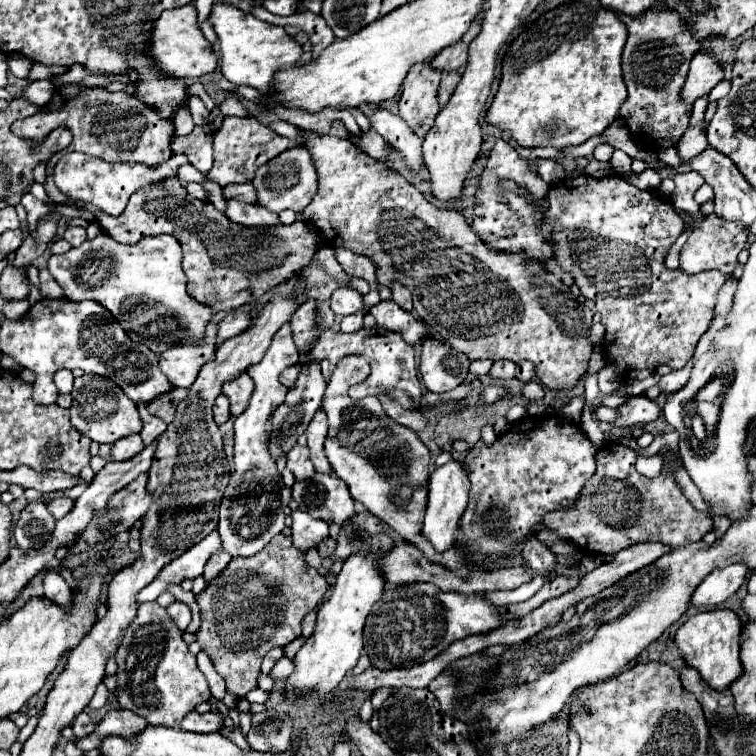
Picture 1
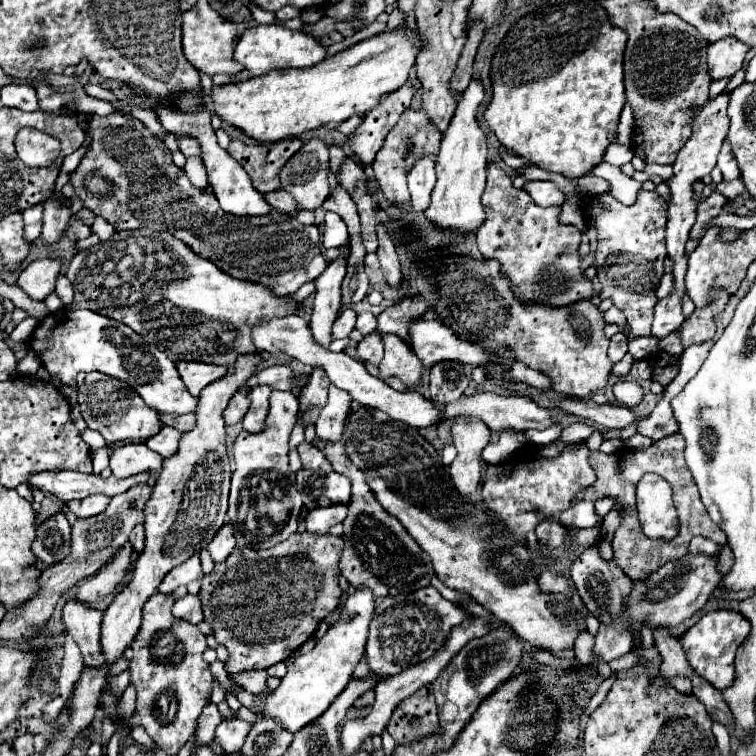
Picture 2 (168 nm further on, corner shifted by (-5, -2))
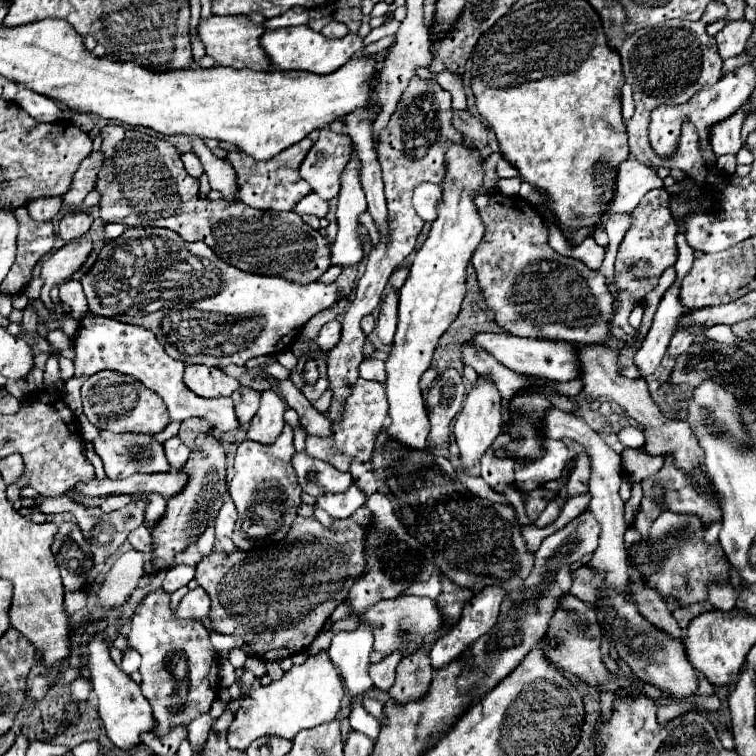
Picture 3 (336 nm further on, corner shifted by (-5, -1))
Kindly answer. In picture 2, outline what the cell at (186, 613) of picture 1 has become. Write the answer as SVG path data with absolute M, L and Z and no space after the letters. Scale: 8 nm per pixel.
M188 594L188 596L180 598L180 600L176 600L174 606L172 606L172 614L178 620L186 620L190 624L202 622L202 604L200 604L200 598Z

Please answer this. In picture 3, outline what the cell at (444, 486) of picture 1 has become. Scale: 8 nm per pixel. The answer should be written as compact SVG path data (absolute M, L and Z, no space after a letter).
M480 375L466 397L462 411L454 419L454 435L460 447L460 467L462 469L472 471L476 461L490 449L492 441L498 437L500 427L502 427L502 403L504 399L502 395L498 395L498 389L494 387L494 383L490 383L490 379L482 379Z

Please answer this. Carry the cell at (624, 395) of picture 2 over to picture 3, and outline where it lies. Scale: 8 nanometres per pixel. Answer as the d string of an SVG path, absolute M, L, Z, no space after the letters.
M582 345L582 349L578 349L578 355L580 355L580 365L582 365L584 395L588 395L592 399L616 401L618 405L622 405L634 421L638 421L642 427L646 427L644 429L644 435L646 435L644 449L648 451L648 455L674 455L674 463L678 463L678 467L682 467L694 479L694 487L698 487L698 491L702 491L702 485L694 477L694 471L702 469L702 449L698 447L698 439L694 439L690 425L682 419L668 419L666 415L662 415L662 411L652 401L644 379L626 379L618 373L618 367L616 367L618 351L610 349L608 345L602 345L602 347L600 345Z

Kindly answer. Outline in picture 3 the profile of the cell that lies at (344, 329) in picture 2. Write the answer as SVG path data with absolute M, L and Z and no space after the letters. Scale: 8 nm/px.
M334 319L320 329L314 343L316 343L316 347L322 347L322 351L330 351L330 347L334 347L338 343L338 339L340 339L340 321Z

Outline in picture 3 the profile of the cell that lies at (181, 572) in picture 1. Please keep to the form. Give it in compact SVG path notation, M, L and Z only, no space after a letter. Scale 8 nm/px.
M174 565L174 567L170 567L166 571L162 589L166 593L174 593L176 589L188 585L192 579L194 579L194 567L190 567L190 565Z

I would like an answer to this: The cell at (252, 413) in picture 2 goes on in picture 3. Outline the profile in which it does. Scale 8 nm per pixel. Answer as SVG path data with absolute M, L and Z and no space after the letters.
M272 389L264 391L260 409L256 417L250 421L250 429L246 433L248 439L262 445L274 443L274 439L278 439L284 427L284 411L286 411L286 403L282 401L282 397Z

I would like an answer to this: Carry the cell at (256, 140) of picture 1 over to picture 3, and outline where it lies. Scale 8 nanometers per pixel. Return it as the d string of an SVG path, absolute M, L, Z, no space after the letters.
M306 137L270 161L256 161L252 157L244 155L242 151L230 151L226 159L230 161L232 169L236 171L236 183L238 183L238 195L236 197L254 209L292 211L294 203L298 203L298 199L306 197L312 191L312 187L306 181L302 181L302 177L298 175L298 167L302 163L302 159L306 157L306 151L310 151L312 145L314 145L312 139Z

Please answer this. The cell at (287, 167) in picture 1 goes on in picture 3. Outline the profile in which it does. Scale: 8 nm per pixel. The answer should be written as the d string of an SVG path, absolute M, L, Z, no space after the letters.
M322 129L318 141L314 143L314 147L308 151L306 159L300 165L300 177L312 185L314 193L330 201L340 191L340 177L342 171L346 169L346 163L350 161L350 155L352 155L352 139L346 133L334 133L330 129Z

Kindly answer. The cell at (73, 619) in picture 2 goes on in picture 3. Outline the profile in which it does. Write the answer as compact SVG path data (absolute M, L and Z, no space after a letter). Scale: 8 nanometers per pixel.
M96 637L94 641L90 641L88 649L90 649L88 667L92 673L90 679L94 681L94 691L98 695L100 719L104 723L104 729L106 729L110 741L116 747L128 751L142 743L142 739L140 739L142 733L152 733L152 727L156 727L152 707L146 701L146 697L140 693L140 685L136 685L122 669L118 669L114 665L114 661L108 655L108 645L104 643L102 637Z

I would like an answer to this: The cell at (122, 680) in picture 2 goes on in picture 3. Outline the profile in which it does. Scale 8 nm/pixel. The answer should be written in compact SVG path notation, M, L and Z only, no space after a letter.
M126 649L124 655L122 655L120 669L122 669L126 675L132 675L134 671L138 671L138 667L140 667L140 653L134 651L134 649Z

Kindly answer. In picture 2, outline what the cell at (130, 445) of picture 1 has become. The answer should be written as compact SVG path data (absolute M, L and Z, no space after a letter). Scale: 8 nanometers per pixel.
M126 444L112 452L110 456L110 468L116 478L126 478L138 472L148 470L160 470L162 468L162 456L152 452L146 444Z

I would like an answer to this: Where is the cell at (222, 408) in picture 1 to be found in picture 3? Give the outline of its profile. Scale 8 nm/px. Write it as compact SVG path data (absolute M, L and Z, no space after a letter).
M240 387L238 391L234 391L232 395L234 405L236 405L236 415L240 419L240 425L248 425L250 419L256 415L258 411L258 403L260 403L260 391L252 389L252 387Z

